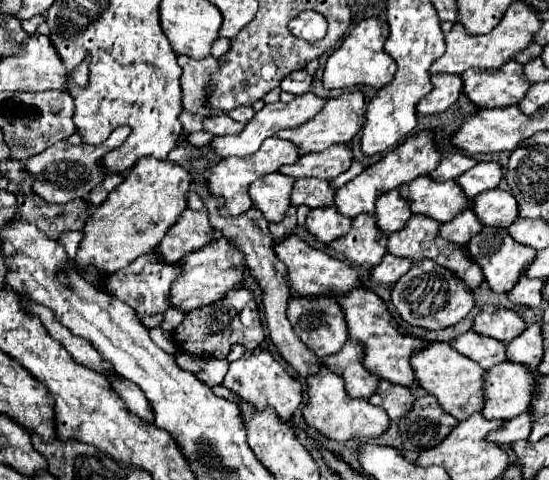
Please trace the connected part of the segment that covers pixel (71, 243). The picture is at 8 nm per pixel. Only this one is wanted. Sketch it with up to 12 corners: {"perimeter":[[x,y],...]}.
{"perimeter":[[66,232],[60,236],[72,260],[80,246],[82,232]]}

